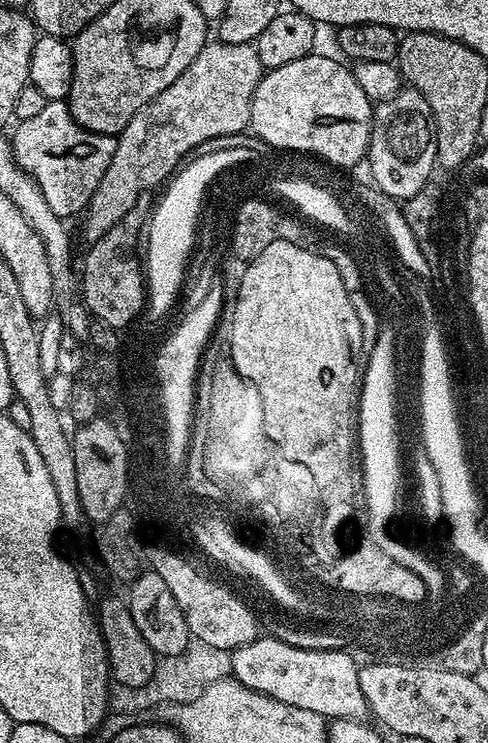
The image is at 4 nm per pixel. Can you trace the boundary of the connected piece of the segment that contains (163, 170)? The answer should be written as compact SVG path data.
M208 42L205 43L204 48L200 51L198 54L198 58L194 58L194 62L190 62L190 66L186 71L184 71L182 74L178 74L178 78L174 78L174 82L170 82L170 86L166 86L166 90L162 90L162 94L158 94L158 98L154 98L149 104L144 107L141 112L138 114L134 114L134 118L130 118L130 122L127 124L126 127L122 129L121 132L118 133L116 136L116 149L114 150L114 158L110 158L110 166L106 166L106 174L102 174L102 182L98 182L98 190L94 190L94 194L90 198L90 202L88 203L86 211L83 213L82 221L84 220L84 236L86 238L85 241L91 242L93 240L97 240L98 238L102 238L102 234L106 234L106 230L110 230L113 226L115 226L118 222L122 222L122 214L126 214L131 210L131 208L134 206L134 202L138 199L141 199L145 194L144 192L148 192L151 190L151 188L159 189L161 185L165 183L199 149L201 146L199 144L204 144L207 142L207 140L216 140L219 138L219 136L229 136L229 138L235 137L237 133L243 133L245 129L249 127L249 120L252 116L252 99L254 98L254 90L258 86L258 82L260 81L262 75L262 69L260 67L260 63L258 62L258 54L256 53L255 47L253 47L252 44L222 44L219 42Z

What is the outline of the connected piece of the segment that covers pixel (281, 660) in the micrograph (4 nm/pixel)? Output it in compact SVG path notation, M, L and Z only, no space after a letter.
M268 634L265 640L254 639L231 653L231 675L250 690L302 710L314 710L314 714L329 721L364 720L369 715L368 703L358 686L360 668L351 661L351 656L348 650L296 648Z

